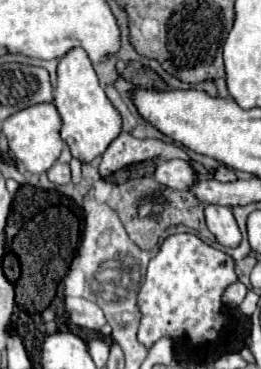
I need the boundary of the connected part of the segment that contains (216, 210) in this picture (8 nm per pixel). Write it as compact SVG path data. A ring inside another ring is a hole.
M207 205L205 207L205 217L207 217L209 231L217 237L217 241L223 247L235 249L241 243L241 231L239 231L237 221L235 221L235 217L231 213L231 207Z

